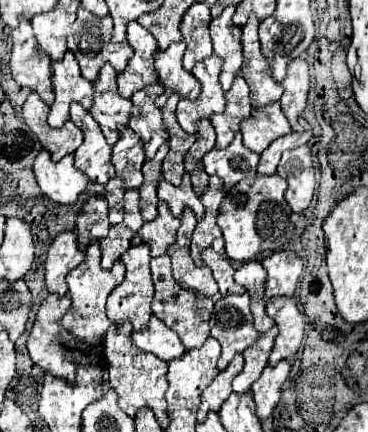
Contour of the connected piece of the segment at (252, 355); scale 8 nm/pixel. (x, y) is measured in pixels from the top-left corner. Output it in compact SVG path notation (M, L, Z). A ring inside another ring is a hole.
M272 327L268 333L262 333L260 339L242 353L246 363L244 363L242 373L232 383L234 393L244 395L246 391L250 391L250 385L260 377L260 373L268 365L268 355L270 355L270 349L274 345L276 335L278 335L278 327Z

